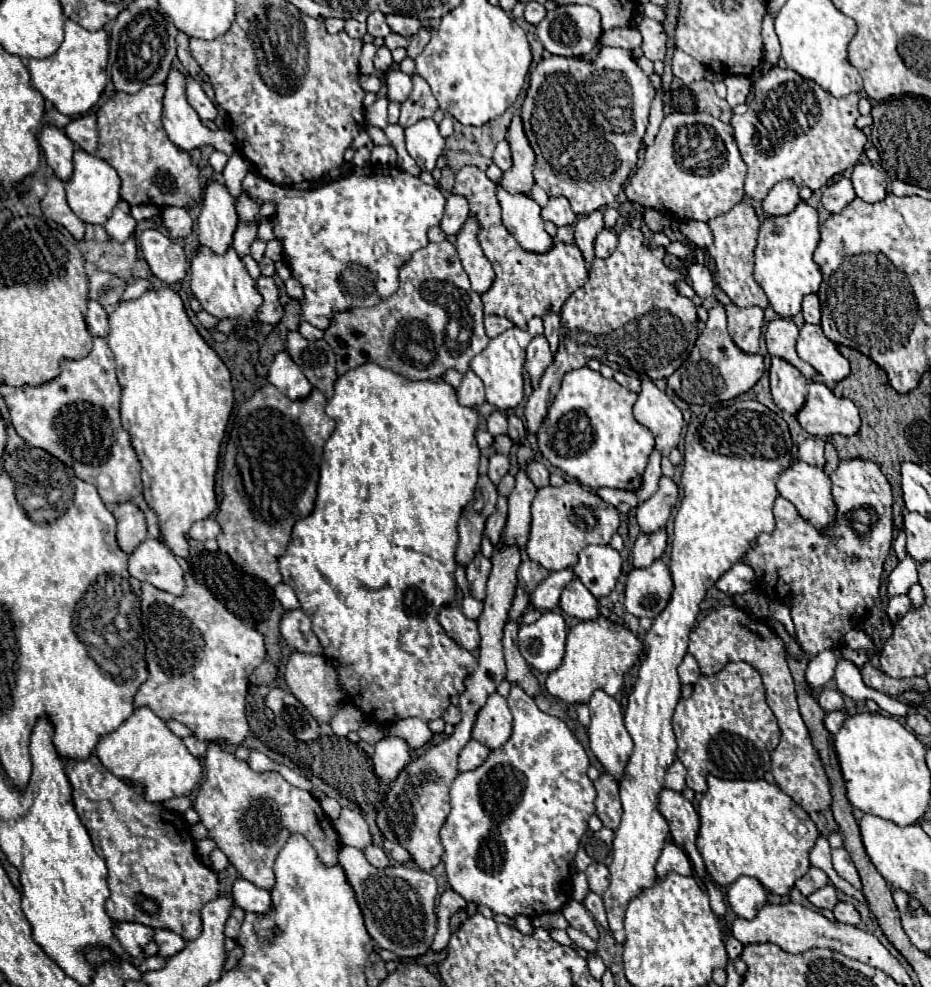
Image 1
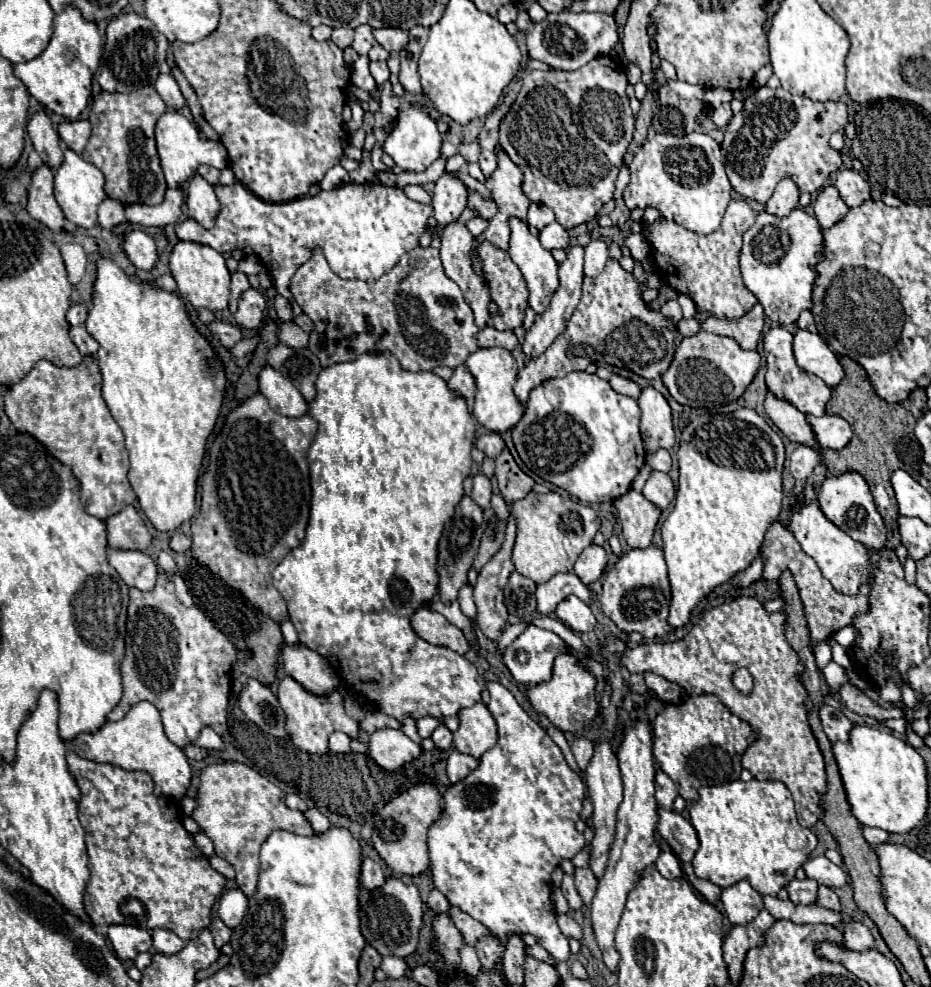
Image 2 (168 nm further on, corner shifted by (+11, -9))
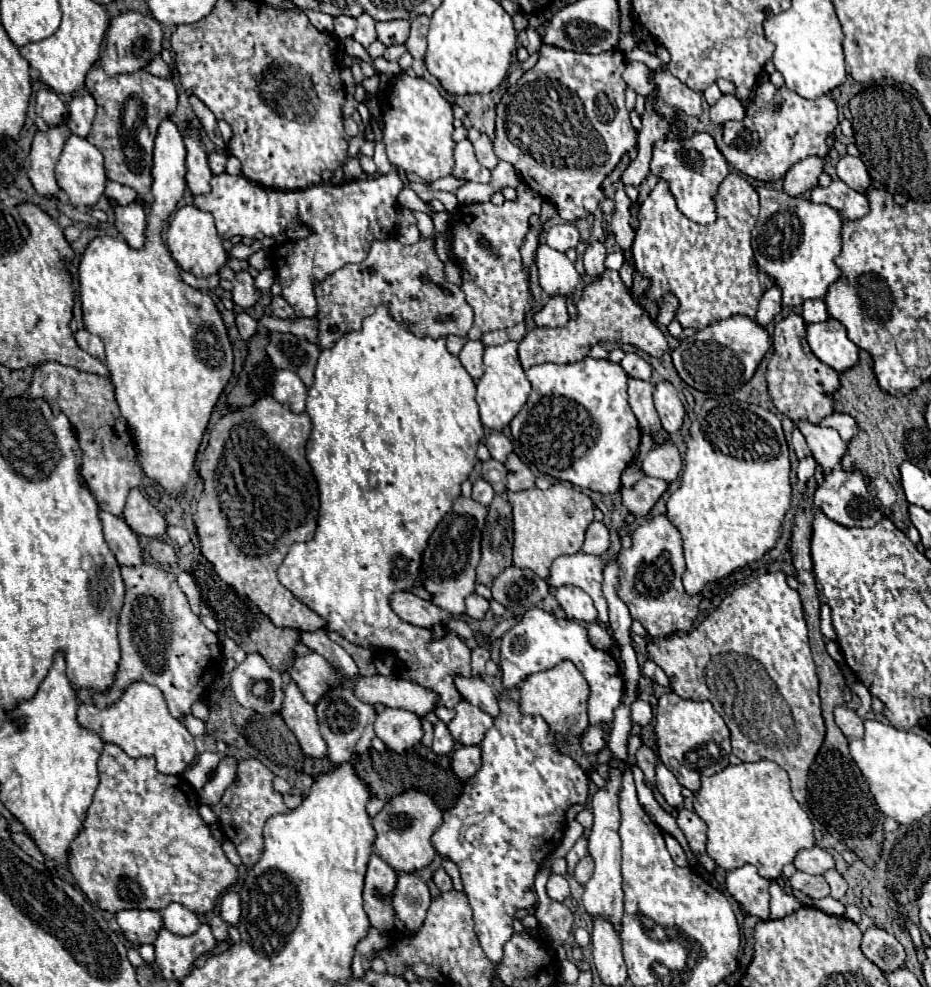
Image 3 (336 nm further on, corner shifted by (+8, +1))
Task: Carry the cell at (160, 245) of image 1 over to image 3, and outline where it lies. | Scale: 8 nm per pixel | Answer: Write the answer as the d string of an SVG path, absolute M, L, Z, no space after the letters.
M135 200L127 206L115 204L115 226L131 248L141 248L145 244L145 206Z

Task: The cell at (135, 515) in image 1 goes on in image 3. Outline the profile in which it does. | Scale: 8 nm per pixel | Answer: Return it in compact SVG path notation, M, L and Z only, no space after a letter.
M137 488L129 492L123 518L135 534L147 536L147 538L163 536L167 528L165 518L159 514L159 510L153 504L149 504L149 500Z

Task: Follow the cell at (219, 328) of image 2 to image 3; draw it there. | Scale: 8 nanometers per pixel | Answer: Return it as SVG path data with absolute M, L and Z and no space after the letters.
M241 312L241 314L237 314L237 328L239 328L241 338L243 340L249 340L257 332L257 320L251 318L249 314Z

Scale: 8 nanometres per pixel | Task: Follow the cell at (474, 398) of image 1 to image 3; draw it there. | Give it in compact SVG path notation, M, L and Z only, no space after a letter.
M469 340L463 350L459 352L459 360L463 364L463 368L471 374L473 380L479 380L483 376L483 350L485 346L479 340Z

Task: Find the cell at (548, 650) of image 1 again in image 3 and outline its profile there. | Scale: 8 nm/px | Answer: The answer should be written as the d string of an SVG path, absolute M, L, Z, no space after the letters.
M531 608L519 614L515 626L501 636L499 664L501 664L501 682L505 690L515 688L529 674L549 670L563 660L571 660L589 684L589 704L587 704L589 726L601 724L605 732L611 732L613 712L623 704L625 684L621 678L619 662L613 658L611 652L591 646L585 626L581 626L575 620L555 618L553 614L539 608Z

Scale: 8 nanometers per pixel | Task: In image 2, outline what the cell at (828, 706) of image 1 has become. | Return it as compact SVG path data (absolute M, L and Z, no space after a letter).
M822 704L818 710L820 716L820 724L826 732L826 736L836 742L836 740L848 740L848 732L852 730L852 722L834 706Z

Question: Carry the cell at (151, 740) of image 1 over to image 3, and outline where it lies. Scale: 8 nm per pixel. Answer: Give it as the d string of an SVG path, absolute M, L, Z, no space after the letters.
M137 680L129 684L119 696L119 700L107 708L97 708L95 704L81 704L79 722L81 726L95 730L103 738L103 742L111 742L123 748L123 752L131 758L153 756L161 774L179 776L189 768L195 758L193 736L177 718L171 716L161 690L147 682Z

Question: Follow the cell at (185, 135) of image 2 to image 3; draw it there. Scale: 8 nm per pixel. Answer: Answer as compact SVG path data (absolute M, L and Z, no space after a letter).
M165 120L159 126L153 148L151 176L153 202L147 214L147 240L143 248L133 250L123 238L97 236L87 244L81 256L77 280L85 328L105 342L105 364L111 372L111 382L115 386L115 400L119 404L121 416L135 430L137 462L143 472L149 478L155 478L167 492L179 494L191 480L195 454L207 428L209 416L231 378L233 352L227 338L227 328L215 302L211 300L211 296L187 286L181 280L181 270L161 238L167 218L177 208L177 202L183 198L185 192L185 146L181 130L171 120Z

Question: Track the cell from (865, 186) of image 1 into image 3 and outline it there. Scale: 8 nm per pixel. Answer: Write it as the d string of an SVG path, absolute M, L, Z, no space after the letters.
M845 154L839 162L837 162L837 176L853 190L857 192L867 192L871 178L867 174L865 164L861 162L861 158L857 156L849 156Z

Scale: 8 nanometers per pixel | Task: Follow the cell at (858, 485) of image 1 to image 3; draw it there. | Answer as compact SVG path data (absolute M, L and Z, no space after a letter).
M837 466L829 476L825 476L823 484L814 493L813 505L815 509L821 510L825 516L829 516L833 522L847 526L847 528L853 528L853 526L871 528L883 518L883 514L875 506L875 498L869 494L869 488L867 488L863 474L859 470L845 472L841 466Z

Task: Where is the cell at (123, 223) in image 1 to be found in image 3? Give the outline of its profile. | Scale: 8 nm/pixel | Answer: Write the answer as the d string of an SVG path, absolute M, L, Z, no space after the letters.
M111 180L107 182L105 194L109 196L111 202L121 204L121 206L125 206L125 204L129 204L129 202L133 202L133 200L137 198L137 192L135 192L133 188L123 186L123 184L119 184L119 182L111 182Z

